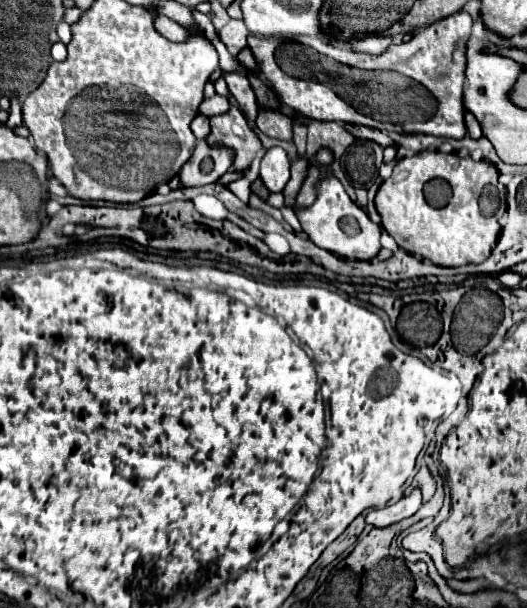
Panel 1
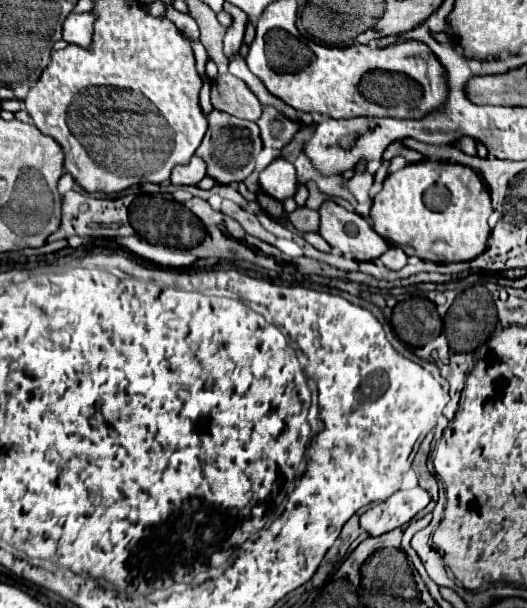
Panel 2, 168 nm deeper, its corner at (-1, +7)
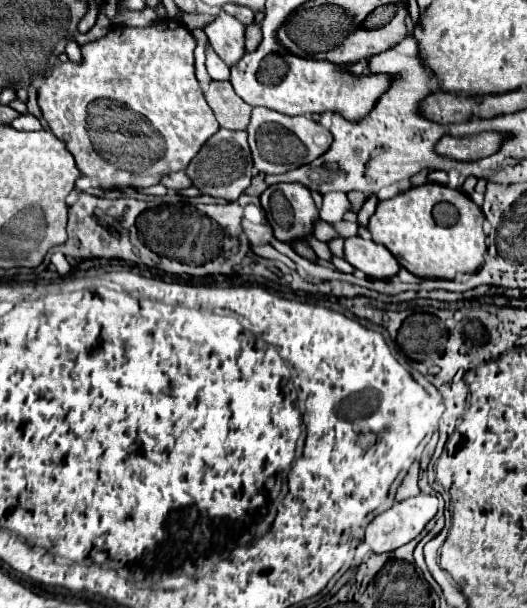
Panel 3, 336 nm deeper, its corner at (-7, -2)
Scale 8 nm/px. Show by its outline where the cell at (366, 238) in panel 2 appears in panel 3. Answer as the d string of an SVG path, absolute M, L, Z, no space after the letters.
M359 235L345 239L345 259L375 279L389 279L399 271L399 263L387 247L371 239L361 239Z

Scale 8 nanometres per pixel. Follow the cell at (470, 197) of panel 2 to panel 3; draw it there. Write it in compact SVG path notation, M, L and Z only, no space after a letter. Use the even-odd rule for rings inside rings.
M425 183L411 187L391 199L379 201L377 211L371 215L367 229L375 243L385 245L395 257L401 257L399 263L417 277L435 277L435 279L453 279L455 273L475 273L487 251L487 235L483 231L485 215L481 207L463 191L451 189L441 183ZM439 203L439 205L437 205ZM445 203L451 205L445 205ZM433 207L435 215L433 217ZM447 207L447 223L441 225L439 209ZM453 207L457 217L451 213Z

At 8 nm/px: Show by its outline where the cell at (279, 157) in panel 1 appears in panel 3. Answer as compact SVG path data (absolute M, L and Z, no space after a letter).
M279 183L279 185L271 185L263 191L261 195L261 205L263 209L271 215L271 195L279 191L285 195L285 199L289 201L291 209L293 209L293 223L291 225L281 225L275 219L271 219L273 225L273 233L281 239L281 241L293 241L299 239L307 233L313 231L313 221L317 219L317 207L313 203L313 197L309 193L307 187L301 187L301 183Z

